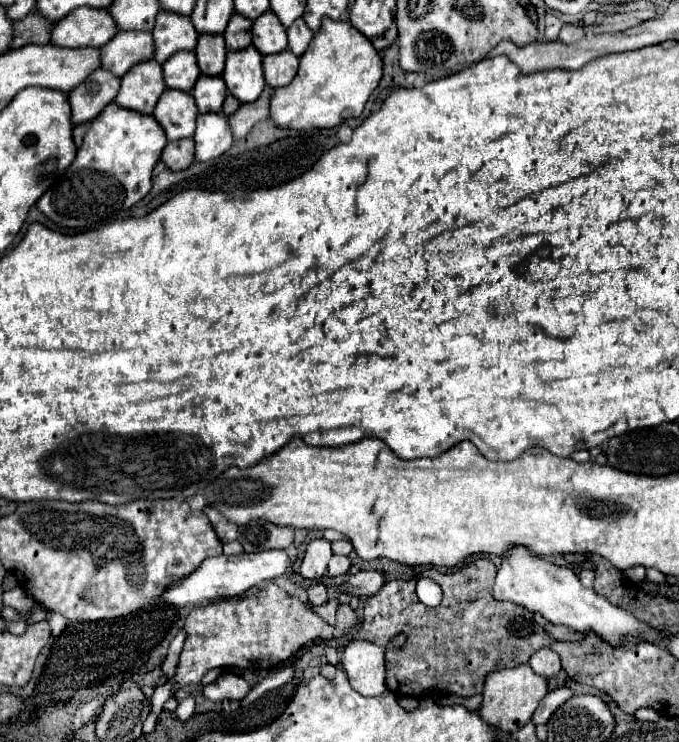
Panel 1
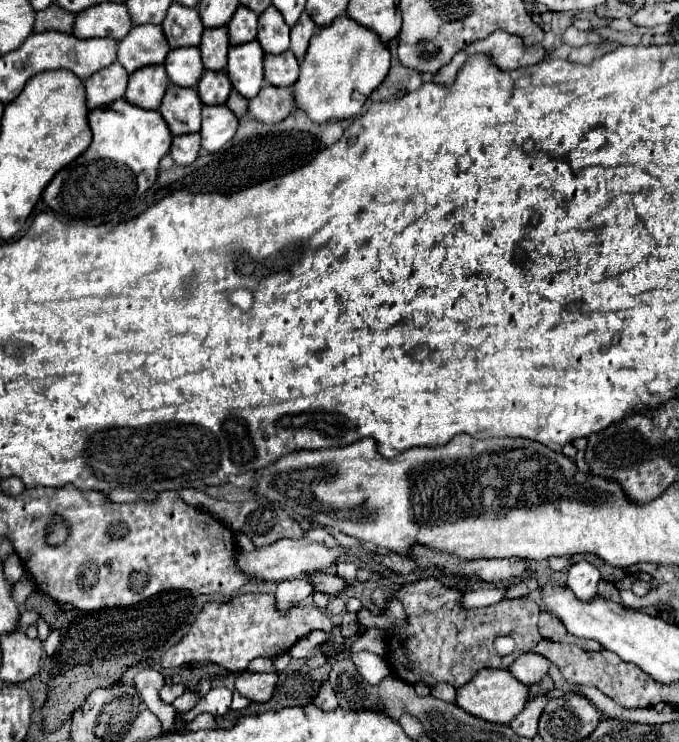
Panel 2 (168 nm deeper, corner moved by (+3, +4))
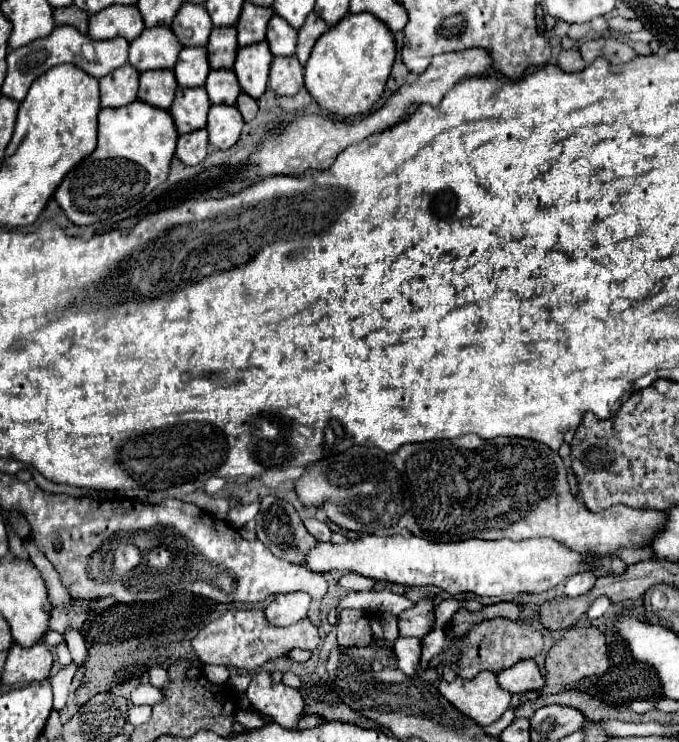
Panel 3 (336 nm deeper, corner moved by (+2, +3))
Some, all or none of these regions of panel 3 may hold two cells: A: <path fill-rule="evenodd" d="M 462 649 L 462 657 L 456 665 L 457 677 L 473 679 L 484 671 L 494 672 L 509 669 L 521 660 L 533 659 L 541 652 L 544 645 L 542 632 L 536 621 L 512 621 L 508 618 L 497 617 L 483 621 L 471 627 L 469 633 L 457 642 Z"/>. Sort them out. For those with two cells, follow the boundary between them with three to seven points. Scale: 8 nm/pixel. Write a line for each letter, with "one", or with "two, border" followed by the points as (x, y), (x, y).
A: one

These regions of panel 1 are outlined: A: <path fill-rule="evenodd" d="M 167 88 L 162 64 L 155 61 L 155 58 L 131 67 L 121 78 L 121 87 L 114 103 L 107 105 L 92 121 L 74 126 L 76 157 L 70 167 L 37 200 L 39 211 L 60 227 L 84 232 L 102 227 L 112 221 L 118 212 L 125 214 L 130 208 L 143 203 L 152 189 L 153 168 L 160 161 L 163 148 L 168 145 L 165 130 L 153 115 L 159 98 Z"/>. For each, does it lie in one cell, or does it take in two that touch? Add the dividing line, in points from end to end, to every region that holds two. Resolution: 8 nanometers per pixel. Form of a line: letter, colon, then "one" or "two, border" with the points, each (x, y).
A: two, border (114, 103), (146, 114), (152, 114)

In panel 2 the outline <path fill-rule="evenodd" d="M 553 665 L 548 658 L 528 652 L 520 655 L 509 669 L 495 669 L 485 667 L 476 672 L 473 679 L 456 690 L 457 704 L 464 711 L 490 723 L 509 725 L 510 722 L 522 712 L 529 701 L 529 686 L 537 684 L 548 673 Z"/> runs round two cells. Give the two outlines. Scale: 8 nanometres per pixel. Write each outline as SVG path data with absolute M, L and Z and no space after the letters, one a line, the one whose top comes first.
M528 652L520 655L510 665L509 670L514 674L515 679L522 681L525 685L533 686L543 679L551 665L553 664L548 658L534 652Z
M485 667L476 672L473 679L456 690L457 704L464 711L490 723L509 725L510 722L522 712L529 701L529 686L515 679L509 669L495 669Z

